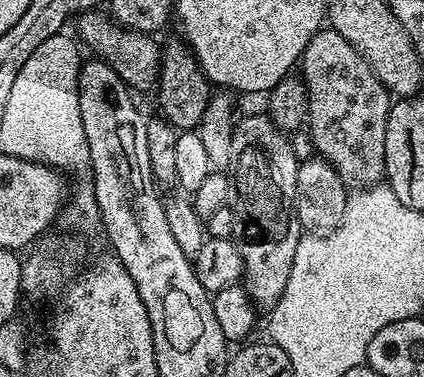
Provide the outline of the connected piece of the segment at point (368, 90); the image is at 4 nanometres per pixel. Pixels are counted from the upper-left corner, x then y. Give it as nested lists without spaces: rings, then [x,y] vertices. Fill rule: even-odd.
[[[324,27],[305,46],[301,61],[301,79],[307,87],[307,123],[314,151],[335,168],[344,184],[352,189],[376,187],[385,176],[385,130],[386,118],[393,103],[393,97],[386,86],[373,74],[363,60],[362,54],[353,50],[341,34],[331,27]]]

